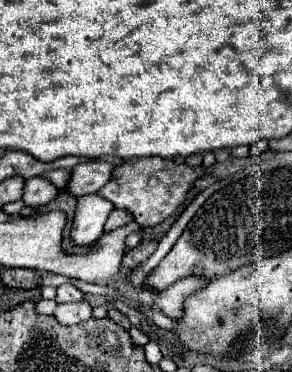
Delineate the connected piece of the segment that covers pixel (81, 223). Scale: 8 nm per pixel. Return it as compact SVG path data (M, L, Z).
M99 194L77 196L77 210L75 210L75 220L71 228L71 240L77 246L93 244L103 234L103 226L109 214L113 212L113 208L115 206Z

